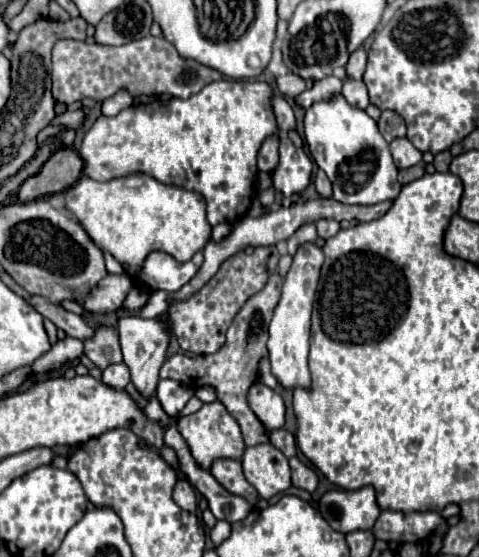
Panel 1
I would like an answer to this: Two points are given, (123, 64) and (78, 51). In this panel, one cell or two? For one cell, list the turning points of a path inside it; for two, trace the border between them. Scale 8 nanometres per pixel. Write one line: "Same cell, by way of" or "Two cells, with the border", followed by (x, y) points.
Same cell, by way of (102, 57)

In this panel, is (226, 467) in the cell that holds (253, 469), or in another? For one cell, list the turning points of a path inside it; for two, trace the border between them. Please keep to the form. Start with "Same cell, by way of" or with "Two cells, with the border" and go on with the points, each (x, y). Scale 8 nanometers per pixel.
Two cells, with the border (241, 460), (244, 476), (246, 477), (246, 480), (248, 480), (248, 482), (256, 489), (256, 492), (258, 492), (260, 501)

